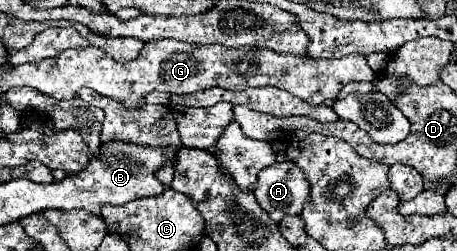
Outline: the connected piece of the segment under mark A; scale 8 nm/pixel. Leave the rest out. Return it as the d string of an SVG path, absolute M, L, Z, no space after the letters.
M275 162L257 176L255 198L271 220L281 222L283 216L303 210L309 198L309 182L295 164Z

